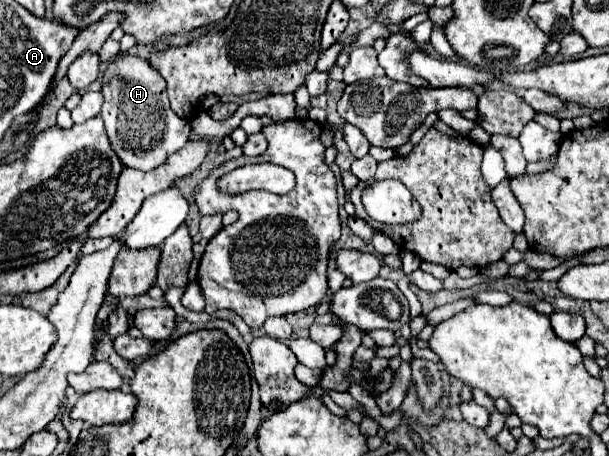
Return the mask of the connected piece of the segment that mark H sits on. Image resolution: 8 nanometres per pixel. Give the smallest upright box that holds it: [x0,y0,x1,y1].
[101,56,189,172]

